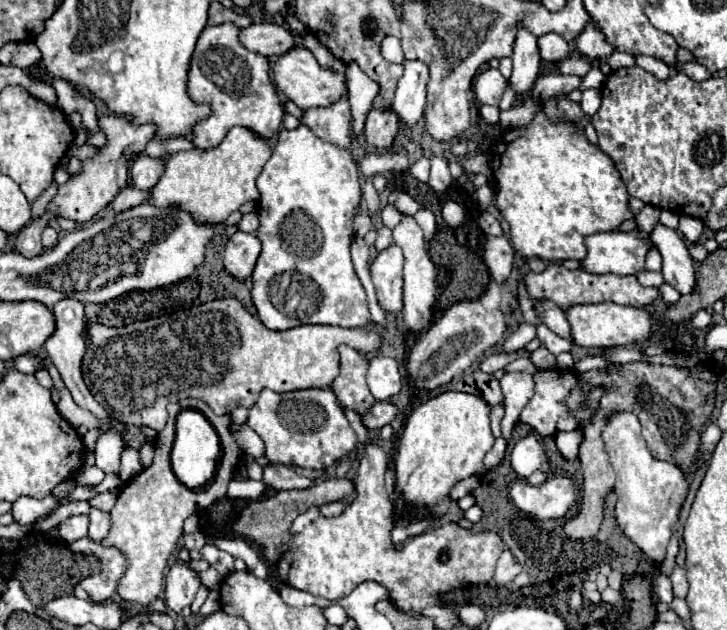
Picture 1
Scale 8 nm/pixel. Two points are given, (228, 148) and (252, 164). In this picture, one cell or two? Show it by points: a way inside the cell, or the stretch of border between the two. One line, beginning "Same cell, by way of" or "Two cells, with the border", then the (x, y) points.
Same cell, by way of (238, 156)

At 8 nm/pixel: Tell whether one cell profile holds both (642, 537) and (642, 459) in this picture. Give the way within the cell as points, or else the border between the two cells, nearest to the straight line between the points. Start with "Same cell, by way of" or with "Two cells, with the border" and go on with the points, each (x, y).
Same cell, by way of (637, 498)

